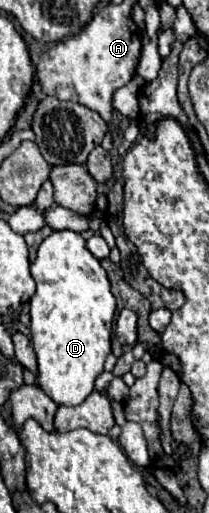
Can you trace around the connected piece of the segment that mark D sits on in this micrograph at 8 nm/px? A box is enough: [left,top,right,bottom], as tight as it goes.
[29,230,115,406]

